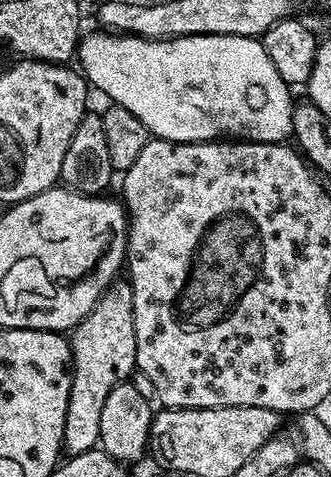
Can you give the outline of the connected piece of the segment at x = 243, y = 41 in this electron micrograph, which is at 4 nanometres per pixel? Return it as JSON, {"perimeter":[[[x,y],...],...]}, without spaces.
{"perimeter":[[[98,31],[82,38],[77,50],[77,61],[80,61],[81,72],[92,86],[95,85],[108,97],[107,101],[125,107],[145,125],[150,136],[160,141],[218,141],[220,139],[238,139],[241,141],[260,141],[261,143],[283,143],[293,134],[293,100],[292,90],[277,75],[277,67],[273,67],[269,55],[265,55],[262,40],[241,35],[185,35],[184,37],[169,37],[166,39],[152,39],[150,37],[136,37],[124,35],[114,31]]]}

